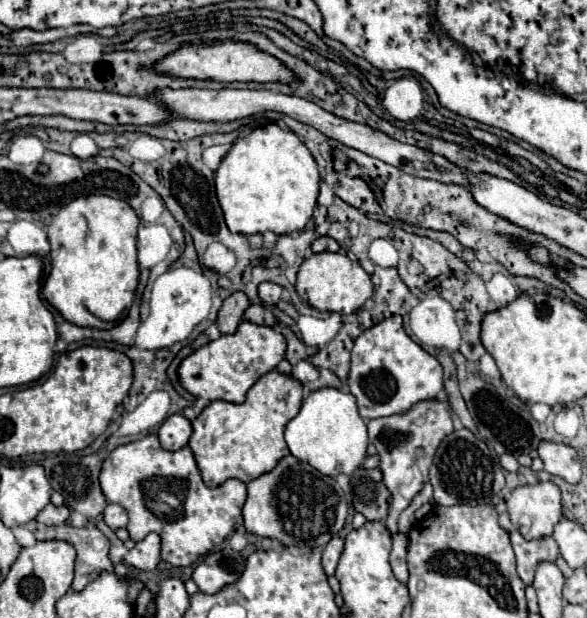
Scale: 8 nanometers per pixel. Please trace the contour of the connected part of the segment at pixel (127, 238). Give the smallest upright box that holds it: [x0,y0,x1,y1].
[42,196,138,330]

